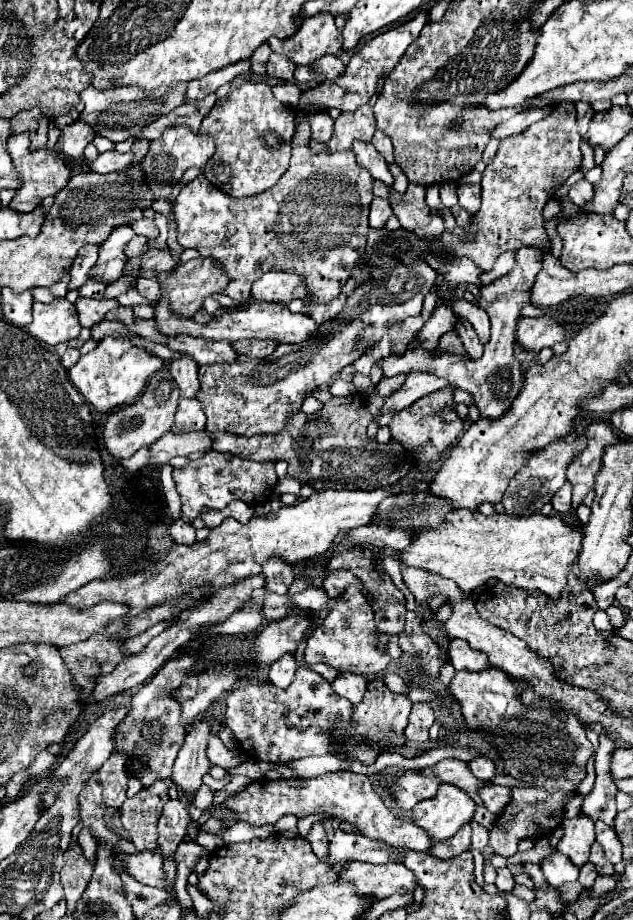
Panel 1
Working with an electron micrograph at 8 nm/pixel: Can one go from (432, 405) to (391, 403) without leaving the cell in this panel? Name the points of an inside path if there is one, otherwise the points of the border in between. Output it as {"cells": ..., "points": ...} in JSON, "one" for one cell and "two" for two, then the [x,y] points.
{"cells":"two","points":[[397,413],[405,408],[410,408],[415,402],[421,401],[421,398],[426,398],[435,392],[443,391],[448,385]]}

